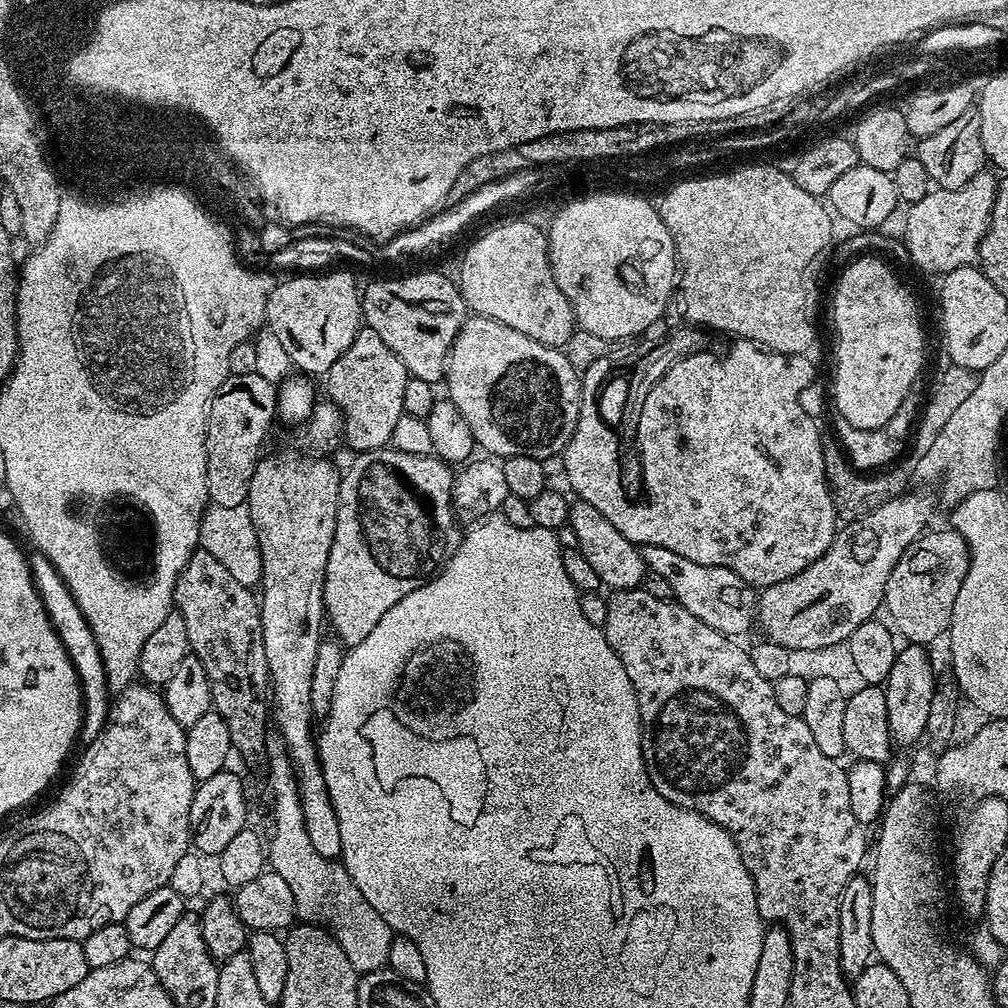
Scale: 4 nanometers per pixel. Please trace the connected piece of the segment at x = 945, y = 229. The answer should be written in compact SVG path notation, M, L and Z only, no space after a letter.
M988 170L979 172L958 190L942 188L930 191L922 202L907 209L902 239L911 263L916 263L924 272L943 274L975 265L979 261L980 243L988 233L998 183L997 177L991 174Z

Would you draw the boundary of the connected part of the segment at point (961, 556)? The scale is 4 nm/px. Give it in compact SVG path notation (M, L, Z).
M955 530L948 532L925 531L902 554L902 558L894 566L894 570L888 579L888 585L884 591L883 607L888 608L892 615L891 623L895 631L899 633L909 644L931 645L931 640L936 640L940 635L949 631L952 622L954 602L958 598L958 590L962 590L962 582L968 573L970 553L968 543Z

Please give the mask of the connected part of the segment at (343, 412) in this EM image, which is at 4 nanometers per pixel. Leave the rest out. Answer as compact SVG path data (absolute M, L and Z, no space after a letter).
M367 326L361 327L350 350L346 350L346 354L342 354L342 358L338 358L334 366L330 366L326 374L328 392L332 395L329 397L331 403L340 411L342 436L343 439L348 439L349 446L354 450L353 453L369 452L375 448L387 448L391 445L394 426L398 423L398 418L405 416L402 397L406 394L409 379L402 358L398 358L398 354L394 354L394 350L390 350L386 342L382 342L382 337L374 334L374 330Z

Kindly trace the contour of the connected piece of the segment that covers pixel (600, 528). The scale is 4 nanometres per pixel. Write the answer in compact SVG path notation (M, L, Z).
M577 499L568 509L567 527L572 528L572 536L576 539L573 540L575 547L580 549L586 562L590 562L590 567L598 573L601 585L605 589L641 587L646 575L641 549L628 540L626 534L616 529L614 522L610 522L606 514L594 510L590 502Z

